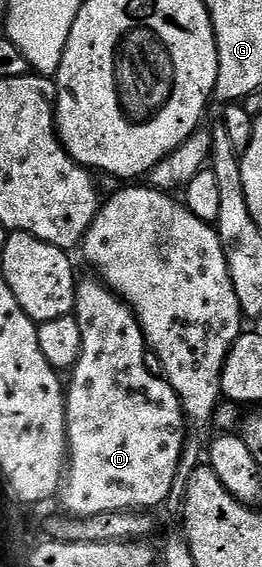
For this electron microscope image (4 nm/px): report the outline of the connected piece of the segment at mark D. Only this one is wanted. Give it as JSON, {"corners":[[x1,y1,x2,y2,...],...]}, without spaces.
{"corners":[[97,279,77,282,73,317,80,323,80,359,75,363,65,386,66,448,68,460,60,498,67,514,91,517,101,513,150,511,165,506,172,491,178,466,183,464,182,444,188,434,188,422,176,391,162,377,144,367,148,352,134,312,108,286]]}

